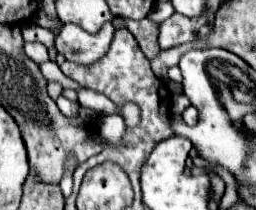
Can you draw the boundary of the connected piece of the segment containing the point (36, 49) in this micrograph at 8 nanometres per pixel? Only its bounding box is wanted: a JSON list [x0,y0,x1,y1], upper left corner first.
[24,42,48,64]

